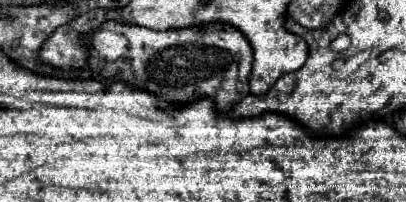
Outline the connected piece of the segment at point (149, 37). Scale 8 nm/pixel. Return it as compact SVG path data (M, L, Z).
M106 22L102 28L120 32L130 42L126 72L112 74L112 80L120 78L170 102L188 102L198 96L210 96L216 102L216 108L224 114L228 114L232 106L250 94L248 78L252 70L252 48L246 36L242 36L242 32L230 24L210 22L166 32L124 22Z

